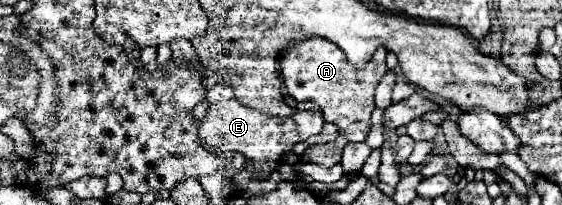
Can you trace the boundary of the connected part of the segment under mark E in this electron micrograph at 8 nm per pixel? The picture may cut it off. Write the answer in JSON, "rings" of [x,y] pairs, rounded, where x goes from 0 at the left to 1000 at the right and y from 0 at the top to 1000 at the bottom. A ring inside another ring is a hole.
{"rings":[[[420,473],[406,493],[388,493],[370,522],[367,571],[356,610],[356,668],[391,746],[431,746],[452,805],[452,834],[480,844],[498,815],[498,756],[520,737],[520,707],[566,659],[577,620],[577,571],[569,541],[527,541],[516,571],[477,561],[470,541],[431,512]],[[363,629],[363,659],[359,659]]]}

